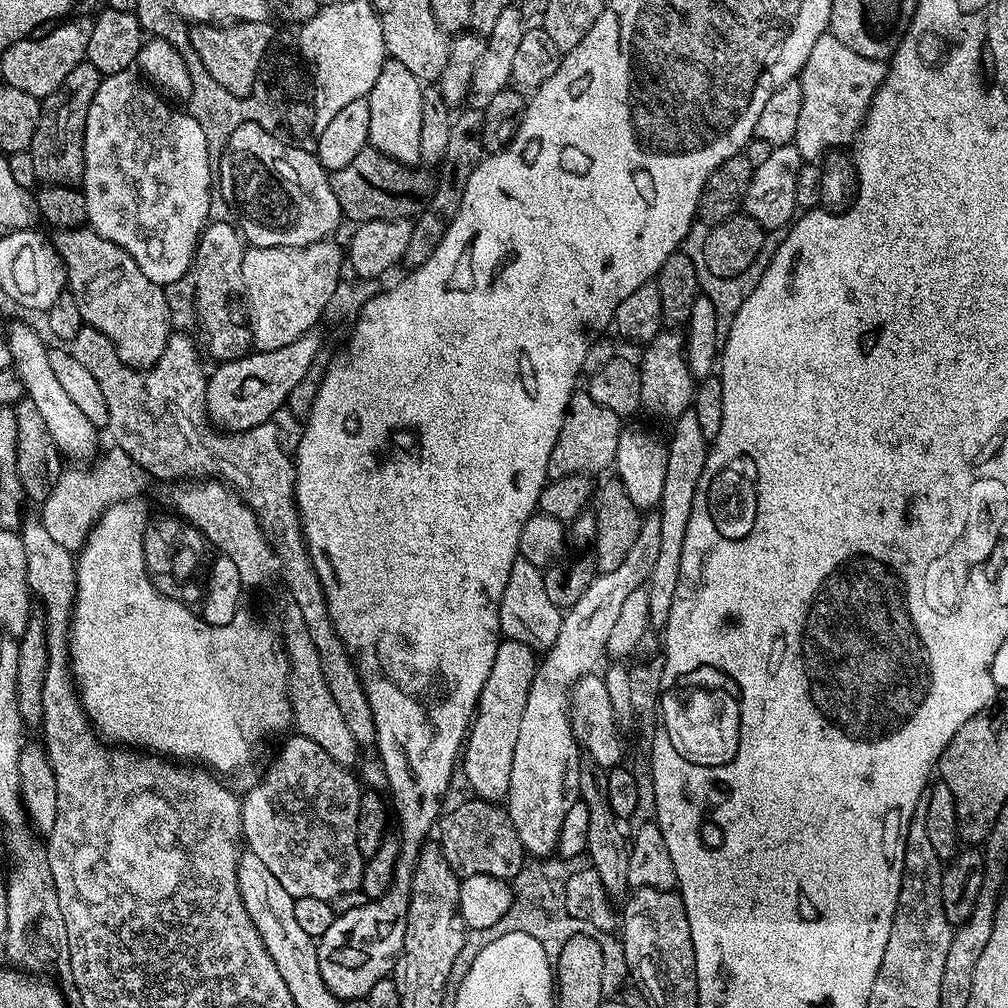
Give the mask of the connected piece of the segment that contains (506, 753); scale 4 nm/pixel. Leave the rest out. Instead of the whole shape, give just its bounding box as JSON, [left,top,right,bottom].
[462,639,538,802]

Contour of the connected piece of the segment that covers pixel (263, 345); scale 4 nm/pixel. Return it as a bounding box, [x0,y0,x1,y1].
[242,238,346,352]

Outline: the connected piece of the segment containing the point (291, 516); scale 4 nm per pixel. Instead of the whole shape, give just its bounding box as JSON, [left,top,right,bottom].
[70,326,376,746]

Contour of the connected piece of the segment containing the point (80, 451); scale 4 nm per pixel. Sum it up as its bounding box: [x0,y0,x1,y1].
[6,321,101,457]

